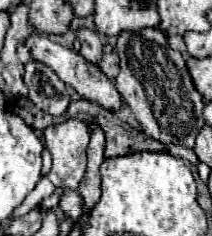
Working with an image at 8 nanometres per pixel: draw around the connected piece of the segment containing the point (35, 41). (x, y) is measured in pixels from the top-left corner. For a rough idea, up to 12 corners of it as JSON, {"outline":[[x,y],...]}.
{"outline":[[30,34],[26,48],[86,100],[120,106],[112,80],[78,52]]}

